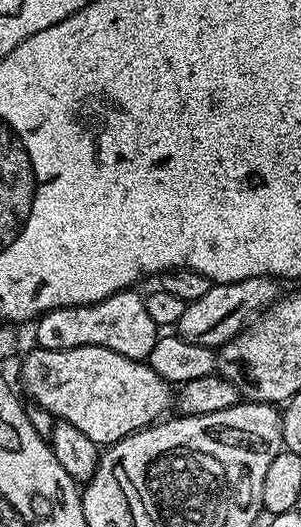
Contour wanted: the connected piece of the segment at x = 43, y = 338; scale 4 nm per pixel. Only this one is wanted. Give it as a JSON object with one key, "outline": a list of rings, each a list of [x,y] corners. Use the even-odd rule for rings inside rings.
{"outline":[[[133,288],[121,289],[116,295],[95,305],[60,307],[37,318],[33,326],[39,349],[71,349],[72,347],[108,347],[133,361],[146,361],[152,347],[156,347],[160,326],[152,323],[146,310],[145,296]]]}

